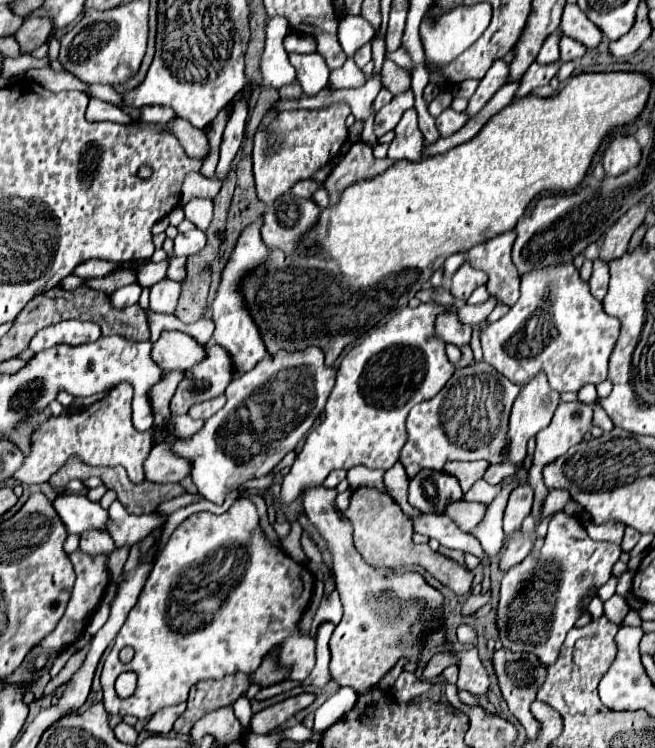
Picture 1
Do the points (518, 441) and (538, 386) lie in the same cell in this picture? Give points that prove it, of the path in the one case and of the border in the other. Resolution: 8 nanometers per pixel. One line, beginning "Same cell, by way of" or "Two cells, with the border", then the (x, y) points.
Same cell, by way of (530, 412)

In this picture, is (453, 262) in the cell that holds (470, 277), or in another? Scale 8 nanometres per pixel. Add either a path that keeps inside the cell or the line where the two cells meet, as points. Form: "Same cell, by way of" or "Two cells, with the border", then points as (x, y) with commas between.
Two cells, with the border (447, 285), (451, 282), (453, 275), (457, 272), (457, 269), (465, 262), (466, 258)

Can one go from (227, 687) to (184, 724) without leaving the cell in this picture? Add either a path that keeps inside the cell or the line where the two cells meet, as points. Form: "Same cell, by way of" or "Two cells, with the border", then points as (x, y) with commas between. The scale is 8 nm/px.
Same cell, by way of (207, 704)

